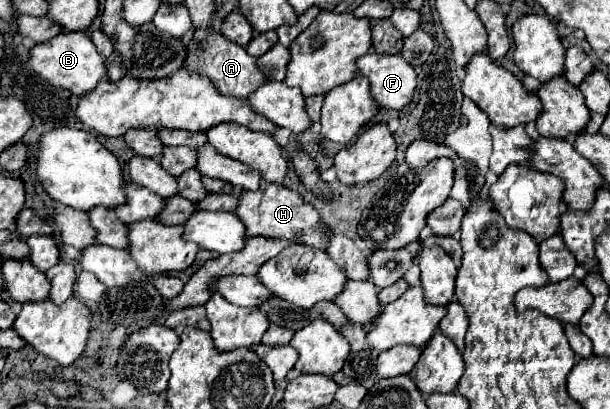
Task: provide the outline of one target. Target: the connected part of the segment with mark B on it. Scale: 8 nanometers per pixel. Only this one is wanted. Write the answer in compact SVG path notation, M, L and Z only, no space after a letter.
M63 31L45 43L37 43L35 47L29 49L27 63L49 85L69 89L75 95L89 93L101 79L105 79L105 57L97 53L95 45L91 43L91 37L83 31L73 31L73 33Z

